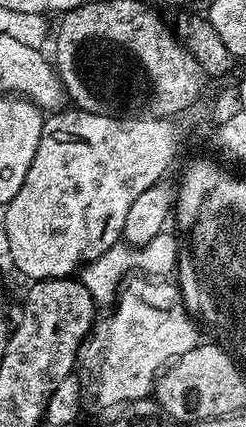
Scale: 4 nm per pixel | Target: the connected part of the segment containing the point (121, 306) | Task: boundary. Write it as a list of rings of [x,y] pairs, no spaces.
[[[136,276],[119,291],[116,300],[116,311],[93,329],[82,350],[83,361],[84,358],[88,361],[92,378],[96,381],[96,398],[104,406],[116,406],[119,402],[135,404],[138,400],[149,397],[155,391],[157,378],[202,341],[201,327],[184,303],[180,287],[175,281]]]

